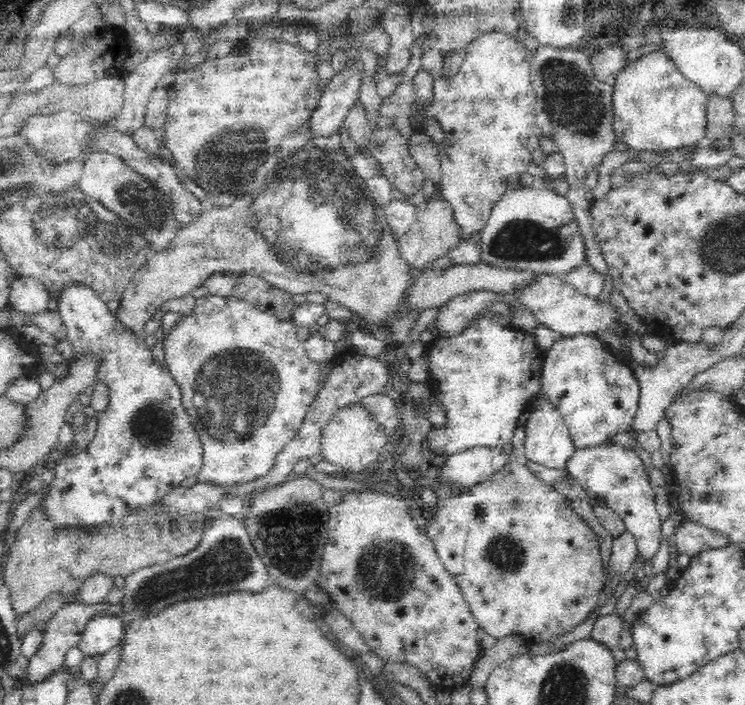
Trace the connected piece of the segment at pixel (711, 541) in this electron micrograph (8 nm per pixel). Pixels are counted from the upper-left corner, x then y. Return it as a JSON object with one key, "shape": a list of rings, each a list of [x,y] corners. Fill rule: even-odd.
{"shape":[[[686,519],[675,529],[673,535],[679,554],[686,554],[690,558],[698,556],[706,549],[724,548],[729,544],[728,538],[718,531]]]}

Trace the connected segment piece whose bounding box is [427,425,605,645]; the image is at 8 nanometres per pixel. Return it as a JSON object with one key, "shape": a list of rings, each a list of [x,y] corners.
{"shape":[[[526,425],[518,427],[515,431],[510,460],[501,471],[496,472],[489,480],[476,484],[471,491],[465,491],[462,494],[456,494],[454,498],[440,500],[432,510],[434,517],[427,523],[430,540],[434,543],[436,553],[446,568],[457,582],[465,601],[470,607],[479,628],[483,628],[490,636],[497,640],[505,639],[512,635],[518,635],[524,639],[528,645],[544,644],[555,641],[568,632],[574,632],[582,622],[600,606],[600,598],[603,594],[605,585],[605,576],[602,563],[602,551],[598,535],[592,530],[592,527],[578,514],[571,505],[568,497],[558,493],[554,486],[541,482],[534,473],[526,467],[525,458],[525,438]]]}

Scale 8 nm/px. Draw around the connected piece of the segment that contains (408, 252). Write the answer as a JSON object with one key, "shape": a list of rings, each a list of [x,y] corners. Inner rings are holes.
{"shape":[[[429,199],[417,205],[416,220],[412,223],[407,234],[397,240],[401,257],[408,262],[412,269],[418,271],[429,268],[438,258],[448,255],[448,252],[462,241],[462,229],[456,222],[454,209],[447,200]]]}

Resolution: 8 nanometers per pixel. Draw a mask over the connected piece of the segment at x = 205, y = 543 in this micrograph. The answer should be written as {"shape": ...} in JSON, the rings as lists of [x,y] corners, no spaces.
{"shape":[[[228,516],[228,522],[220,519],[210,519],[206,523],[206,532],[194,552],[137,570],[125,577],[123,611],[119,614],[125,624],[142,616],[158,614],[183,600],[238,590],[258,593],[270,584],[266,564],[255,550],[240,517]]]}

